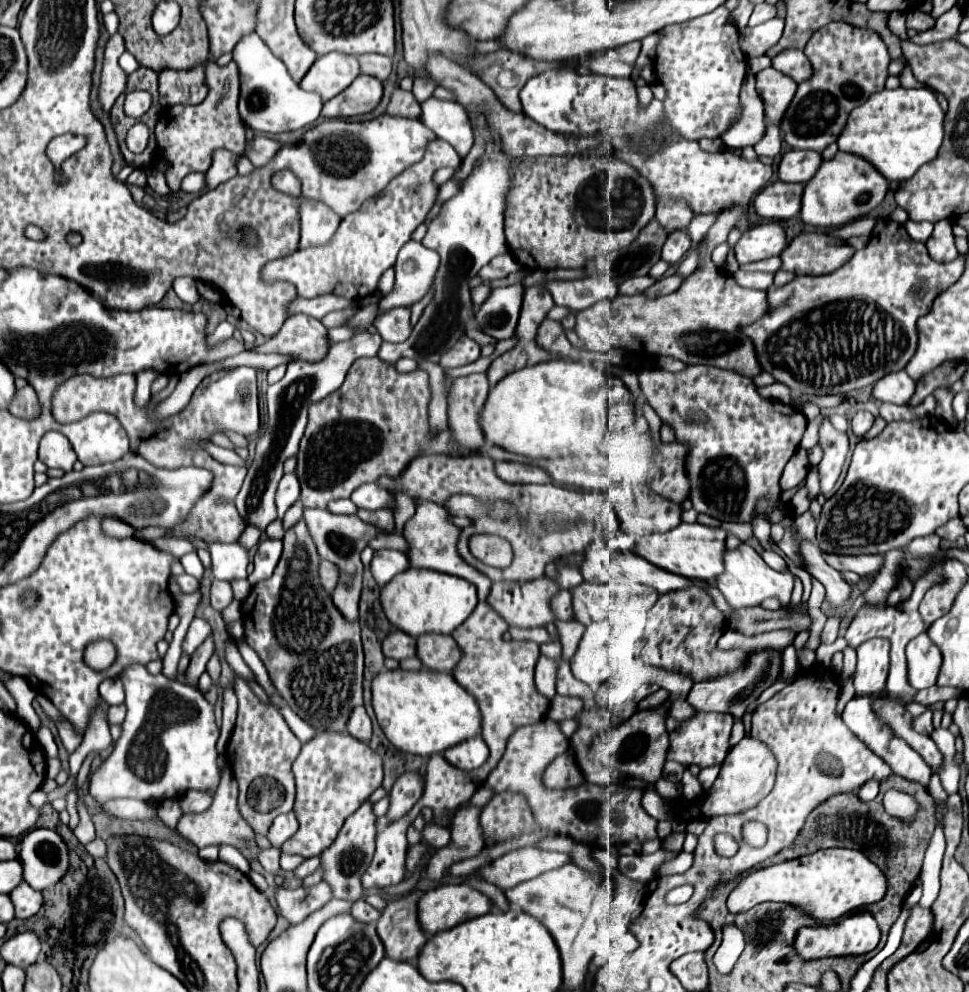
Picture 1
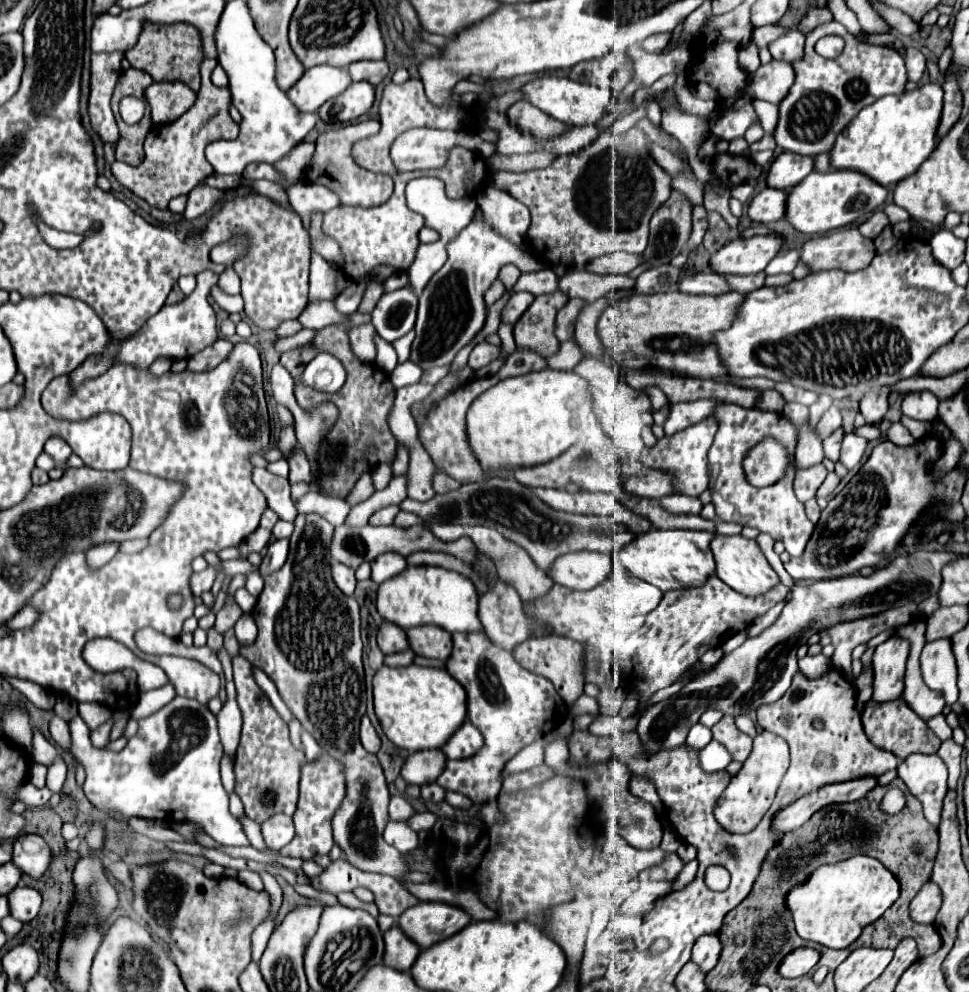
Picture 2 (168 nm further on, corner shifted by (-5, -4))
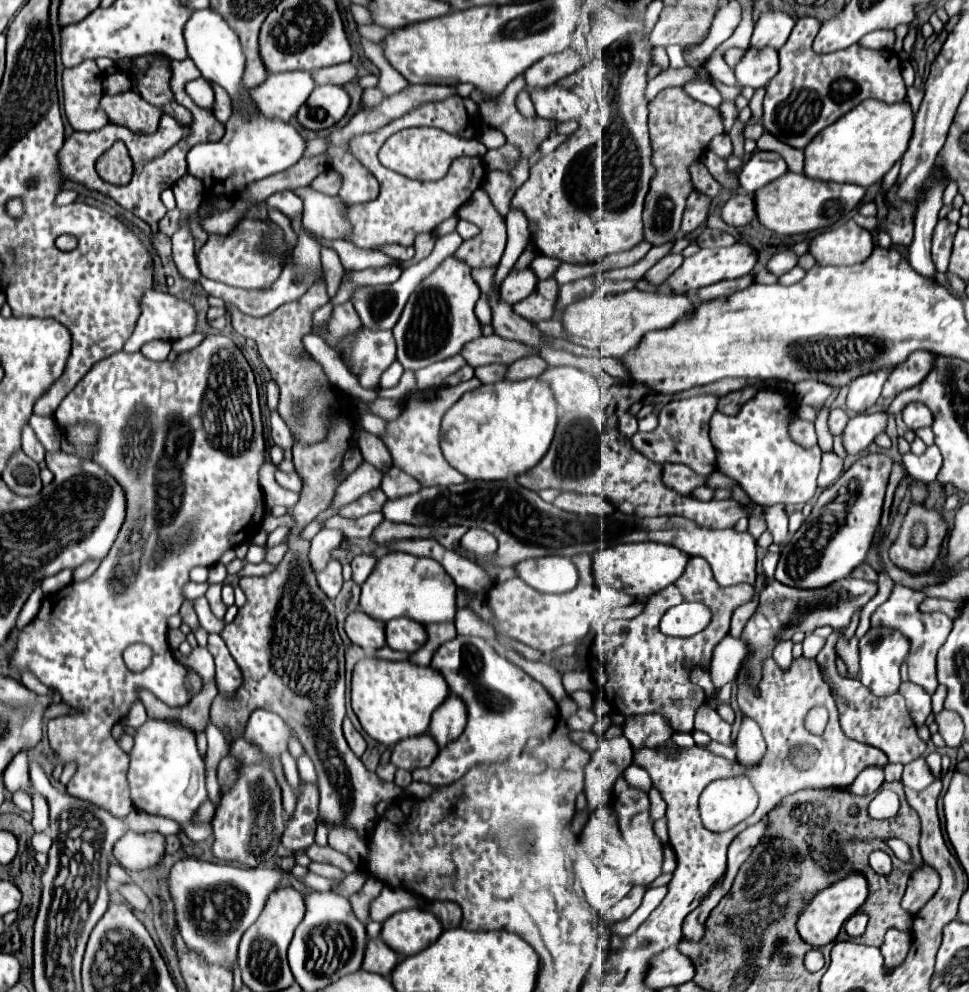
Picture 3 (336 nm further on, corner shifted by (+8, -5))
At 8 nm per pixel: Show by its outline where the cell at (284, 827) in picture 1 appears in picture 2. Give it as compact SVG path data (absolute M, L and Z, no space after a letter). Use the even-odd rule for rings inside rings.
M274 815L266 823L262 823L262 835L266 845L272 851L280 851L284 845L288 845L294 839L294 823L288 815Z

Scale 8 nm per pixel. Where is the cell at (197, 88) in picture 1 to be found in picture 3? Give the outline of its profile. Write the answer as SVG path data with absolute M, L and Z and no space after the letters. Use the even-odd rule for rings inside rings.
M121 92L113 96L105 94L99 106L111 124L125 126L135 134L153 134L161 118L161 110L147 104L135 92Z

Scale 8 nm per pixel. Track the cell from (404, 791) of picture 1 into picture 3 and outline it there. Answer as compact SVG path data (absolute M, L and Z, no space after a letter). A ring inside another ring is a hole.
M431 734L415 736L415 740L401 740L399 744L395 744L391 762L397 768L405 768L411 772L415 768L425 768L427 764L431 764L437 752L439 746L435 744Z

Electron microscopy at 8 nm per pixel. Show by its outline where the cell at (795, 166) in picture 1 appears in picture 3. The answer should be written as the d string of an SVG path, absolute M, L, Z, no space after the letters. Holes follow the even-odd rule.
M755 150L753 156L741 168L739 184L745 192L753 194L757 188L763 188L765 184L783 176L785 172L787 172L787 164L779 154Z

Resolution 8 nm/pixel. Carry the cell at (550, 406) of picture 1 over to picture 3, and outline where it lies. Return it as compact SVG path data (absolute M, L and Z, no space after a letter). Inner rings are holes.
M537 378L479 386L457 400L441 422L441 452L467 480L507 480L531 470L549 450L559 414L553 392Z

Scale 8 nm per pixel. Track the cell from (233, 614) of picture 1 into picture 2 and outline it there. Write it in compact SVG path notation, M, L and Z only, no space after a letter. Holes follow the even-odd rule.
M254 667L254 679L256 679L256 683L264 689L264 693L268 695L268 699L270 699L272 705L276 707L276 711L282 715L282 719L288 723L288 721L292 719L292 713L290 713L290 709L284 705L284 701L280 699L278 691L276 691L276 685L264 675L264 671L258 671L258 667Z

